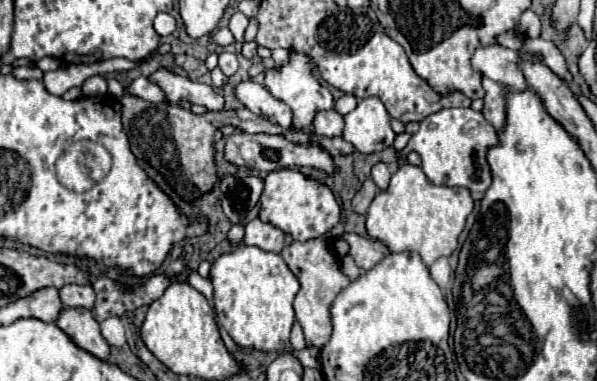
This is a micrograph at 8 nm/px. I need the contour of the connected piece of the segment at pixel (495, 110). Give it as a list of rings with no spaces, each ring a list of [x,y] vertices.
[[[482,77],[482,87],[486,91],[482,115],[494,129],[502,129],[502,125],[506,121],[504,119],[504,115],[506,115],[506,103],[504,103],[506,87],[498,85],[496,81],[490,81],[488,77]]]

